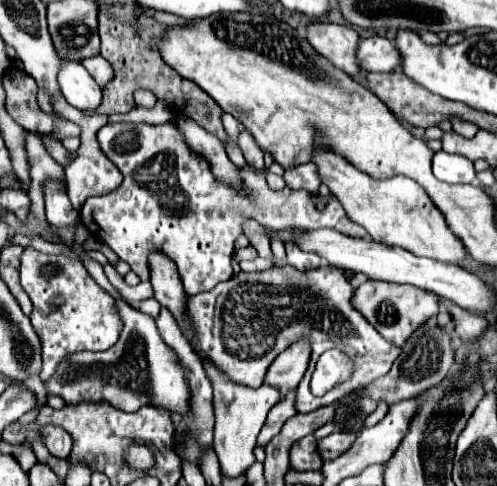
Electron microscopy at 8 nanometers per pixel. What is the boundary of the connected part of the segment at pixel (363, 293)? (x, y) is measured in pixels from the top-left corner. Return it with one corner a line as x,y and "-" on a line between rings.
366,280
362,286
358,286
352,304
388,342
396,346
402,346
414,330
418,330
430,316
438,314
436,294
414,288
410,284
390,284
382,280

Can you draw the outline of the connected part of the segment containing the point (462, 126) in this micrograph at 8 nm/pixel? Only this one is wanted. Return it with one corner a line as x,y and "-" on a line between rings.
450,118
450,124
452,124
452,128
454,128
460,136
464,136
464,138
474,138
476,132
478,132
478,126
476,126
476,124
466,122
466,120
460,120
460,118

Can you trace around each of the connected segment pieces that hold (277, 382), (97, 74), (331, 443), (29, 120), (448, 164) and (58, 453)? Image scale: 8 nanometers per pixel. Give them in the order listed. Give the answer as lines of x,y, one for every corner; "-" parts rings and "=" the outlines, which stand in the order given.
296,340
270,364
264,384
276,386
282,392
282,396
286,396
300,384
308,368
308,360
310,360
310,342
=
92,56
92,58
86,58
82,60
84,68
90,72
90,76
98,82
100,88
104,88
112,78
114,78
114,70
110,66
108,60
104,60
102,56
=
334,432
326,438
320,440
320,454
324,460
334,460
338,458
342,452
346,452
346,448
350,448
350,444
354,444
354,440
358,438
358,434
354,432
=
10,68
4,74
6,88
6,110
14,116
14,122
24,130
34,134
50,134
52,118
38,108
36,102
36,82
32,76
26,76
24,70
=
442,150
434,154
432,170
438,180
444,180
448,184
472,184
476,178
476,172
470,160
466,160
460,154
448,154
=
48,426
48,428
42,428
42,432
46,432
44,434
44,444
46,444
46,448
52,456
56,456
56,458
68,458
70,456
72,438
64,428

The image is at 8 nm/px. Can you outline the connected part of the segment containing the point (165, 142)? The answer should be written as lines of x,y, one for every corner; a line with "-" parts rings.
128,122
106,124
104,128
98,130
98,142
102,152
110,158
110,162
114,162
120,168
124,182
106,196
96,196
86,200
86,228
104,244
108,244
120,256
120,260
128,262
132,272
136,272
140,280
148,280
150,276
148,256
152,252
162,252
176,264
186,294
194,296
212,290
218,282
224,282
232,276
230,262
234,254
234,240
240,236
242,222
250,218
260,220
264,226
270,228
310,228
310,230
334,228
346,236
368,238
366,230
362,230
358,224
348,220
342,204
336,198
332,198
324,210
318,210
312,204
308,192
298,192
286,186
282,190
272,190
266,184
266,178
256,176
256,168
252,168
250,164
240,168
240,180
242,180
240,190
218,180
212,174
210,164
200,154
194,154
194,150
186,146
178,126
170,122
158,126
128,124

